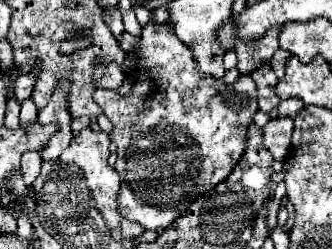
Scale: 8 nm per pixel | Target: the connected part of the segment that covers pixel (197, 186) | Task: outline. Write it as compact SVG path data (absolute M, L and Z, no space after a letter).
M152 18L142 30L142 42L136 48L138 66L134 66L132 72L136 76L132 92L128 96L120 96L114 90L96 90L94 102L114 126L110 140L118 146L118 162L114 168L122 182L118 192L118 210L128 220L138 222L148 230L162 232L170 226L170 222L182 216L198 196L224 182L242 158L246 150L248 126L258 110L256 84L252 78L242 76L230 86L212 76L202 78L194 56L186 50L186 44L168 24L156 24Z

